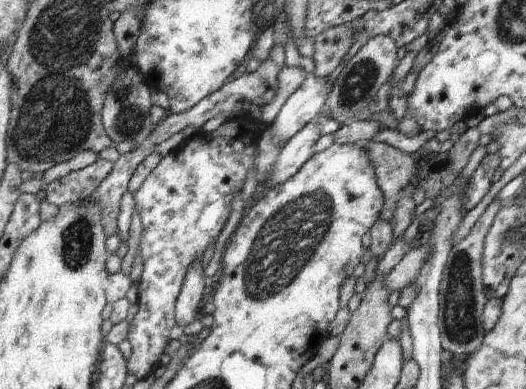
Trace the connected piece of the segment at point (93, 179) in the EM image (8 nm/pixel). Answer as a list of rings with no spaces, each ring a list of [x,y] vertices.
[[[98,159],[92,165],[88,165],[79,171],[70,173],[62,179],[56,179],[52,183],[42,183],[40,179],[30,179],[22,181],[18,185],[20,193],[32,194],[36,196],[40,191],[46,193],[46,200],[52,205],[60,208],[64,203],[76,203],[90,198],[90,195],[98,189],[100,183],[110,175],[114,169],[112,161]]]

